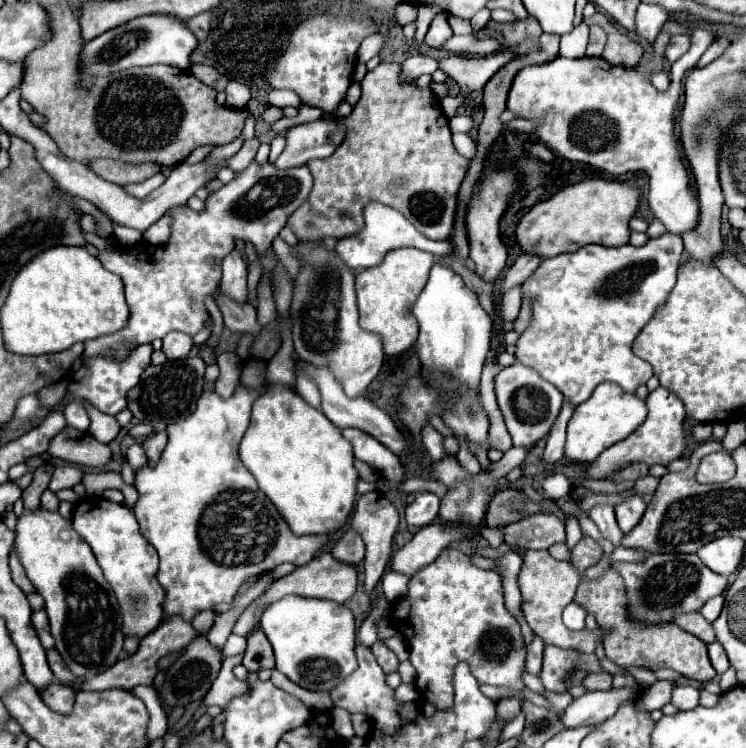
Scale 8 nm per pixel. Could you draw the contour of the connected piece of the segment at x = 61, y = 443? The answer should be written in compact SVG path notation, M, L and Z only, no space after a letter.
M64 427L64 431L52 439L48 453L64 461L88 467L104 467L112 459L108 445L96 441L90 433L82 433L72 427Z

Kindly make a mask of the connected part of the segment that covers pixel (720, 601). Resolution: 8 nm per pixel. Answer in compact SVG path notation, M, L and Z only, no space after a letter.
M720 595L720 597L712 597L704 607L702 607L702 615L712 623L712 621L716 621L718 619L718 615L720 615L720 611L722 611L722 605L724 605L724 597Z

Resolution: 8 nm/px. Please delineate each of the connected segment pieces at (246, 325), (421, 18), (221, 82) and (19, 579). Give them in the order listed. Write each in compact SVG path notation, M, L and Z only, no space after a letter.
M216 289L216 305L222 311L224 317L224 325L234 331L234 333L254 333L258 335L258 331L262 329L256 321L256 309L250 303L238 303L232 301L230 297L226 297L220 289Z
M424 5L424 7L418 7L418 19L416 19L416 35L414 35L414 41L420 45L424 41L424 35L430 27L430 21L434 19L434 15L438 13L444 13L440 7L430 7L430 5Z
M192 65L190 67L190 73L196 79L200 79L202 83L214 87L216 91L224 91L224 87L226 87L226 77L220 75L214 67L208 67L208 65Z
M12 551L12 555L10 555L10 569L12 569L12 579L14 579L14 583L16 583L24 593L34 593L34 591L36 591L34 585L28 581L28 577L26 577L26 573L24 573L24 567L22 567L20 561L16 559L16 551Z

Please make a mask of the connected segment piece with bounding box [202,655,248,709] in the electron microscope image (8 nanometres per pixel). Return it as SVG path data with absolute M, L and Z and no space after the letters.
M238 655L238 657L226 657L224 659L222 671L220 671L218 679L212 683L208 695L202 699L204 707L218 705L218 707L224 709L232 697L238 697L238 695L242 695L242 693L248 691L248 685L242 683L242 681L238 681L234 677L234 673L232 673L234 665L238 665L240 661L242 661L242 655Z

